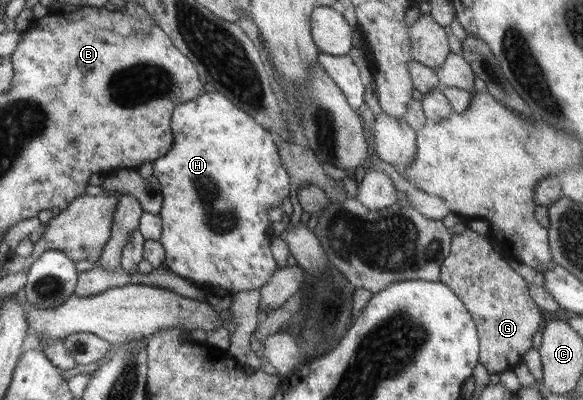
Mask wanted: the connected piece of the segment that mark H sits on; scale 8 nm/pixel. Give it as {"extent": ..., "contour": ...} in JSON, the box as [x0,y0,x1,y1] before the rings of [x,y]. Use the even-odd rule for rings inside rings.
{"extent":[153,90,292,295],"contour":[[[214,90],[202,93],[196,100],[179,104],[173,110],[171,116],[171,129],[174,135],[173,145],[164,156],[153,162],[153,175],[161,184],[161,195],[163,196],[163,207],[159,213],[162,219],[163,231],[159,241],[165,248],[169,271],[191,281],[206,292],[210,289],[224,290],[225,292],[230,291],[234,295],[237,292],[262,289],[274,277],[274,273],[278,268],[270,249],[270,242],[272,242],[274,235],[268,229],[268,224],[271,223],[268,211],[275,206],[280,207],[282,202],[292,193],[288,171],[278,154],[279,146],[277,145],[276,135],[264,128],[259,122],[256,122],[252,115],[244,112],[233,101],[228,100],[225,94]]]}

